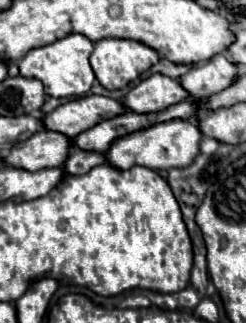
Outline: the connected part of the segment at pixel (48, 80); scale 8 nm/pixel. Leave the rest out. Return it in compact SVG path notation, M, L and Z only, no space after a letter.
M68 34L66 38L60 38L48 46L30 50L24 58L20 58L18 68L22 76L38 78L44 84L44 94L54 98L74 98L74 96L86 94L96 80L88 60L92 50L94 50L94 44L90 38L82 34Z

